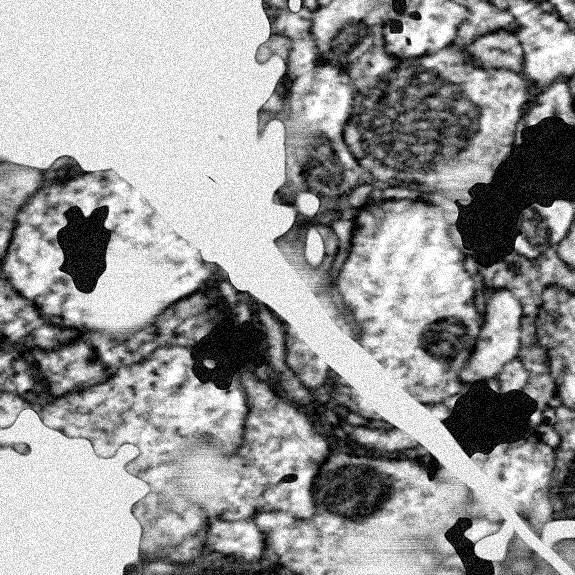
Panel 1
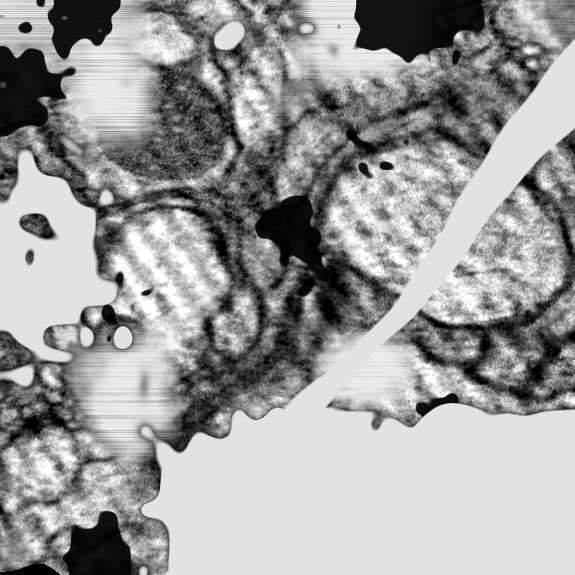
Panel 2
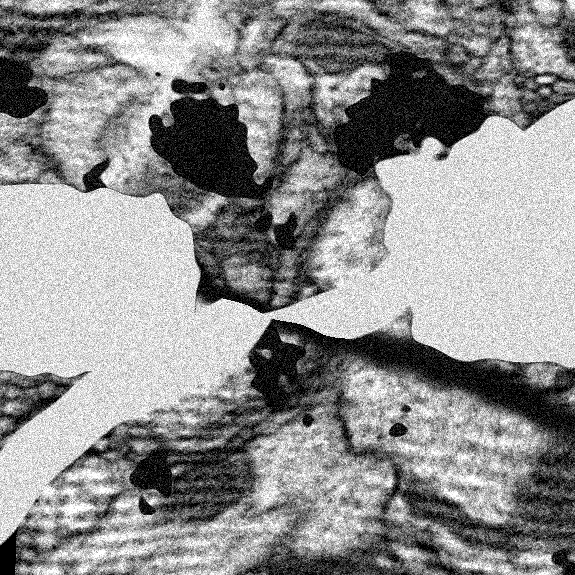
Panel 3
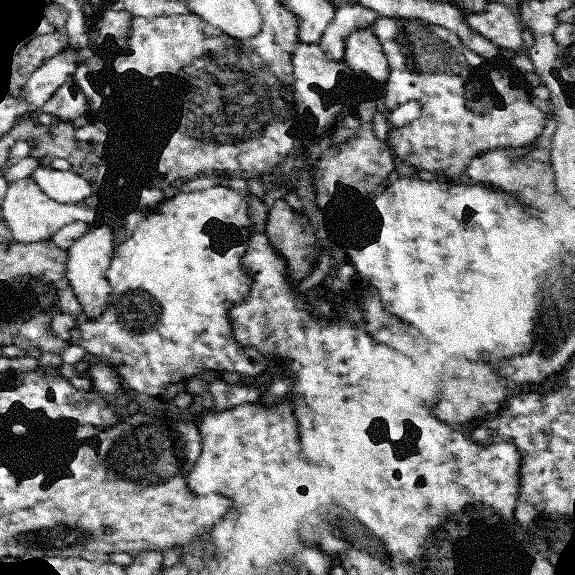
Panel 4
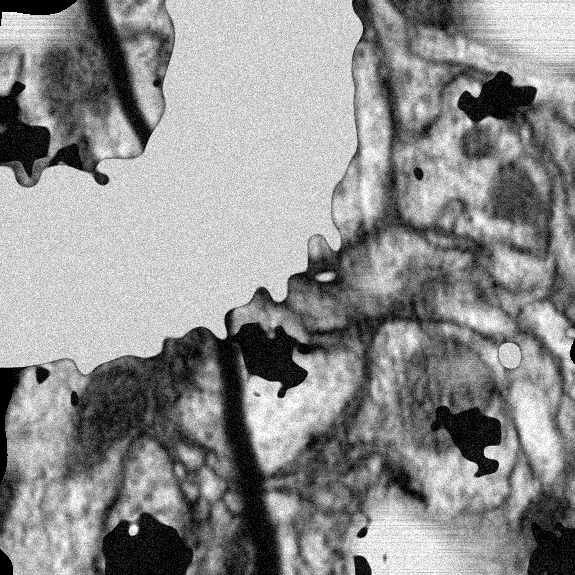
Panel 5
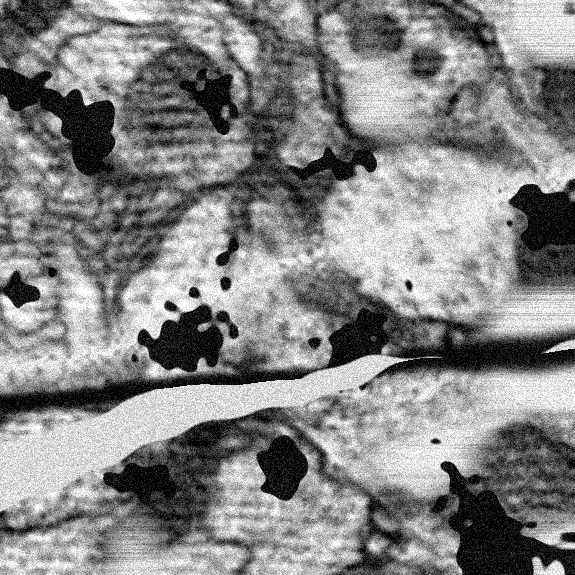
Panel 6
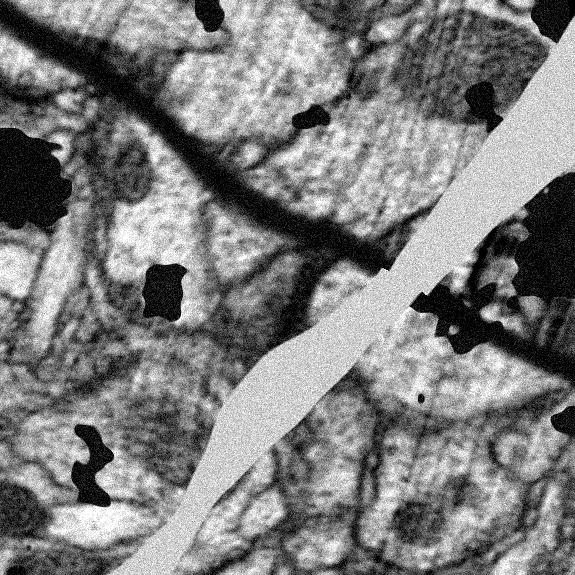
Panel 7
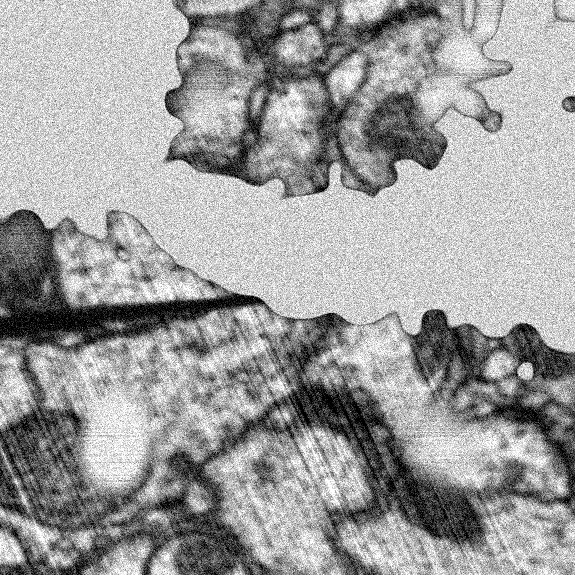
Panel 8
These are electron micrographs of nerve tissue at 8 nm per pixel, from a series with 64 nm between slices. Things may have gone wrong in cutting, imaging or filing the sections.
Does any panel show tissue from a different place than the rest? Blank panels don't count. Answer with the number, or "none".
none

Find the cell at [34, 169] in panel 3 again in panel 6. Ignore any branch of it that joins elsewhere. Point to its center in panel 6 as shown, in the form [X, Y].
[28, 203]

